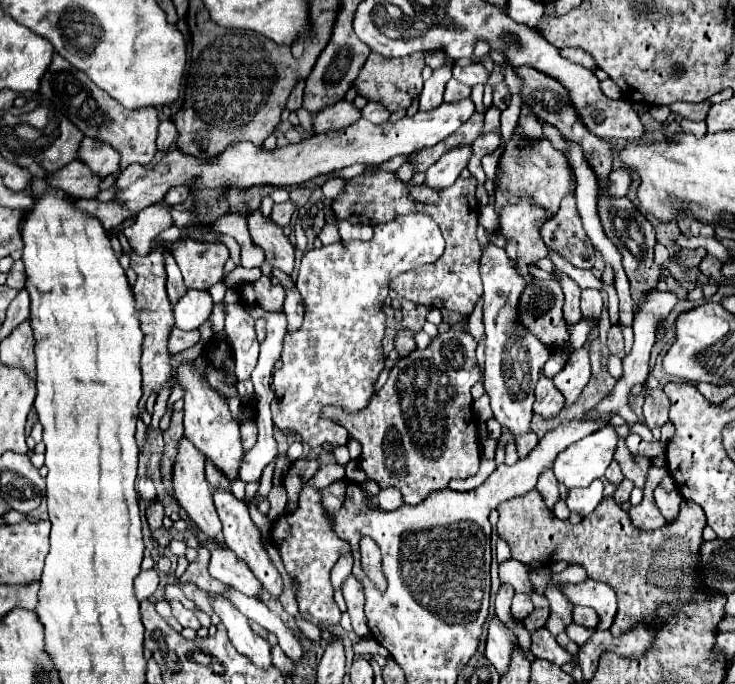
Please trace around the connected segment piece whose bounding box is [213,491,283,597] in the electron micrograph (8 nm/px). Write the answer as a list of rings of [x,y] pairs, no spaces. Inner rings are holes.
[[[213,491],[213,499],[215,499],[215,507],[217,507],[217,513],[219,513],[219,519],[221,519],[221,523],[223,523],[225,545],[227,545],[239,559],[243,559],[243,563],[247,563],[247,567],[255,573],[255,577],[263,583],[263,587],[265,587],[273,597],[279,597],[279,595],[283,593],[283,579],[281,579],[279,571],[275,569],[275,565],[271,563],[271,559],[269,559],[269,555],[267,555],[267,551],[265,551],[261,533],[259,533],[259,529],[255,527],[255,523],[251,521],[247,505],[245,505],[243,501],[237,501],[231,491]]]

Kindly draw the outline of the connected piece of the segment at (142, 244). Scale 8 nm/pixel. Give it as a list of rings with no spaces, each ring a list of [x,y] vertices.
[[[151,205],[137,215],[135,225],[123,227],[123,235],[133,247],[133,251],[137,251],[139,255],[147,255],[147,251],[151,249],[153,237],[159,235],[167,227],[171,227],[169,211],[165,207]]]

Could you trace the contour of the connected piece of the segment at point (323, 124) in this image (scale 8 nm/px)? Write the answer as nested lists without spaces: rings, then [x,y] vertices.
[[[343,99],[339,103],[319,111],[313,117],[313,123],[315,123],[317,133],[325,133],[325,131],[335,131],[335,129],[347,127],[347,125],[355,123],[359,117],[361,117],[361,111],[353,103]]]

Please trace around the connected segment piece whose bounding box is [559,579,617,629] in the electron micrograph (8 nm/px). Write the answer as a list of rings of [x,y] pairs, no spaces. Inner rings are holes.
[[[587,579],[579,585],[559,583],[559,587],[561,587],[563,593],[569,595],[569,599],[575,605],[589,605],[599,613],[599,617],[601,617],[599,629],[609,629],[611,627],[611,623],[615,619],[615,613],[617,613],[617,595],[607,583]]]

